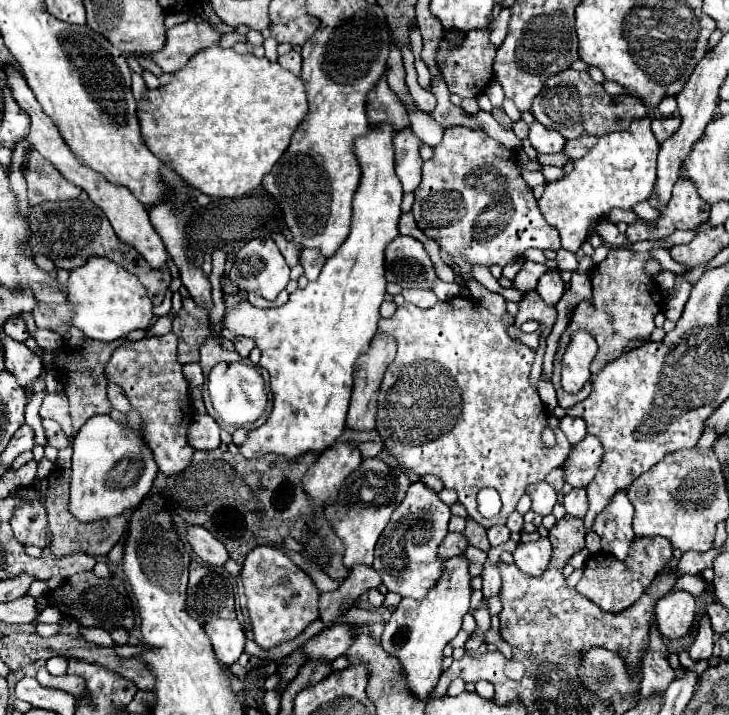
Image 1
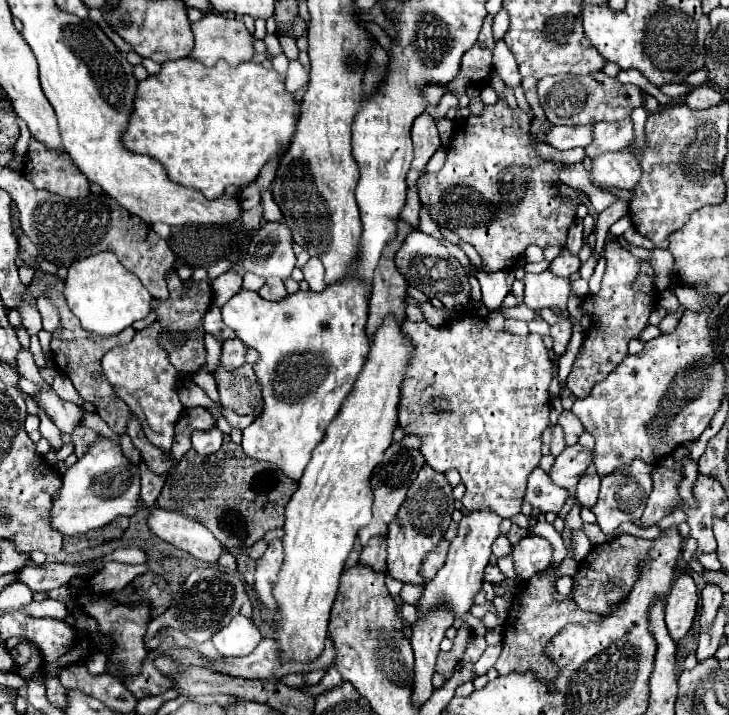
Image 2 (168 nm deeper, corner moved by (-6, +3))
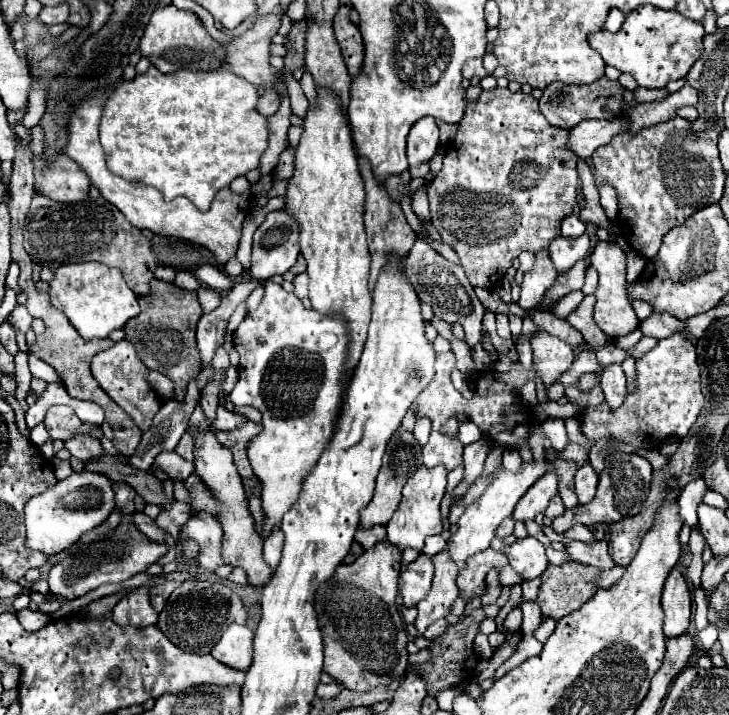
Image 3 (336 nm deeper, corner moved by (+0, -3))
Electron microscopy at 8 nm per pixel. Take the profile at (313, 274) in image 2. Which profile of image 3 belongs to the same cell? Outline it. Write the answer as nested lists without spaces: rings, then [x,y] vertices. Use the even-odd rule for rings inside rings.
[[[299,274],[299,276],[295,276],[295,280],[293,280],[293,284],[295,284],[295,290],[293,290],[293,294],[305,304],[305,308],[311,308],[311,302],[309,302],[309,296],[307,296],[307,274]]]

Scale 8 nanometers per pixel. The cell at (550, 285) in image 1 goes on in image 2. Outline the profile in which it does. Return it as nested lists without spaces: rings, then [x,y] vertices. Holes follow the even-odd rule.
[[[563,250],[563,252],[551,262],[549,270],[551,270],[555,276],[559,276],[559,278],[569,278],[571,274],[575,274],[575,272],[579,270],[579,266],[581,266],[579,258],[573,256],[571,252]]]

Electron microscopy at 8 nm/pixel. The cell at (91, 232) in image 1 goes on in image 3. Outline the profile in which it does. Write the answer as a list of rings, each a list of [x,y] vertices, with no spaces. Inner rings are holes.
[[[35,194],[25,218],[23,236],[27,254],[41,266],[49,266],[53,270],[53,266],[71,262],[101,262],[111,268],[119,268],[127,286],[137,296],[149,294],[149,282],[157,268],[151,244],[139,228],[129,224],[123,214],[103,198],[87,198],[75,204],[61,204]]]

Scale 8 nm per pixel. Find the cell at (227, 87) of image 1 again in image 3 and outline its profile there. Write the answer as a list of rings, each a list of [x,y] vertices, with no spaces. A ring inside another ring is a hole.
[[[149,66],[147,72],[137,74],[133,80],[121,80],[105,100],[99,138],[105,150],[107,168],[129,182],[157,188],[165,200],[185,196],[195,208],[205,212],[217,190],[259,166],[259,158],[267,146],[269,128],[267,118],[255,110],[257,98],[257,88],[227,68],[217,72],[177,70],[173,74],[163,74],[155,66]]]

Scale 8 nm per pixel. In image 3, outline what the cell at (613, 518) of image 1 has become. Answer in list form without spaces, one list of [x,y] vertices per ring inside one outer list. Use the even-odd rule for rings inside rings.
[[[609,452],[609,458],[605,458],[605,470],[599,474],[599,486],[597,486],[595,498],[589,504],[577,504],[573,510],[565,510],[565,514],[561,514],[551,522],[551,528],[557,534],[565,534],[575,524],[585,524],[585,526],[609,524],[609,522],[619,522],[627,514],[637,514],[649,494],[651,474],[653,474],[653,468],[645,458],[635,454]]]

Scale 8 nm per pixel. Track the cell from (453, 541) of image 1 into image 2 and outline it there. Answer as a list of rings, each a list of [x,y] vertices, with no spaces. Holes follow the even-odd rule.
[[[443,538],[443,540],[437,544],[437,548],[425,556],[425,560],[423,560],[423,576],[425,576],[427,580],[431,580],[431,578],[437,574],[437,570],[443,566],[443,562],[445,562],[445,558],[447,558],[447,552],[449,552],[449,544],[451,544],[451,542]]]

